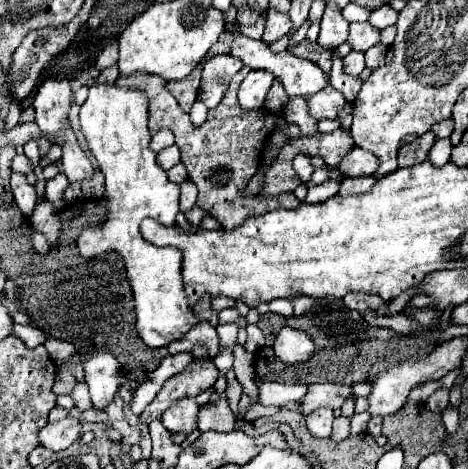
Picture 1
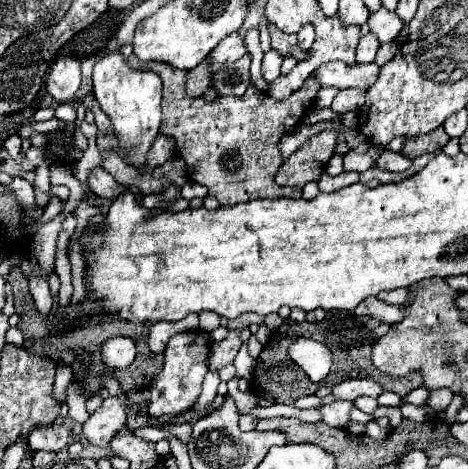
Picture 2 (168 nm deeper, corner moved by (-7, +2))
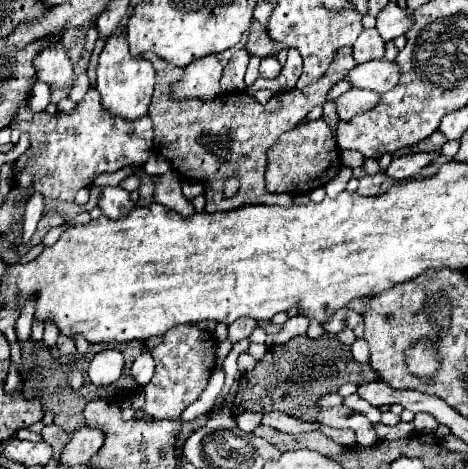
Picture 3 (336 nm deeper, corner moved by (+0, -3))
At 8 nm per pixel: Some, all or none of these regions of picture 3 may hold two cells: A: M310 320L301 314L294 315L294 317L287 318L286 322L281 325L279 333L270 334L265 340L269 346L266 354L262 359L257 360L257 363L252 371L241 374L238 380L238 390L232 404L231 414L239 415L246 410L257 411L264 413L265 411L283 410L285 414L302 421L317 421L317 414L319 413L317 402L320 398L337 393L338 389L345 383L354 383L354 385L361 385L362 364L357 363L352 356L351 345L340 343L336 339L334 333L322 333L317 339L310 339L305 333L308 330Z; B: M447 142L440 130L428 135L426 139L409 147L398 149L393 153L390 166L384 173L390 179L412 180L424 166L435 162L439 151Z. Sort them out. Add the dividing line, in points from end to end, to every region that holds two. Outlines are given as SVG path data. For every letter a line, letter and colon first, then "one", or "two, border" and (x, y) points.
A: two, border (305, 334), (292, 336), (283, 343), (273, 343), (269, 346)
B: two, border (438, 154), (436, 152), (411, 152), (393, 158)

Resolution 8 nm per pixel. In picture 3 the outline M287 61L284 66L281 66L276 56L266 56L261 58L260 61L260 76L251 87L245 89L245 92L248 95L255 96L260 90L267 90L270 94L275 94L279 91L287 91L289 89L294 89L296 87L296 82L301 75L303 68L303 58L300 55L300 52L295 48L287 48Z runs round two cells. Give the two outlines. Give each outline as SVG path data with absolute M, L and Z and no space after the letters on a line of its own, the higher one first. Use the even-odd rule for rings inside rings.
M287 48L287 61L276 79L263 79L258 77L251 87L245 89L248 95L255 96L260 90L267 90L270 94L287 91L296 87L296 82L301 75L303 58L295 48Z
M266 56L261 58L259 67L259 77L267 80L276 79L283 68L278 59L276 59L276 56Z

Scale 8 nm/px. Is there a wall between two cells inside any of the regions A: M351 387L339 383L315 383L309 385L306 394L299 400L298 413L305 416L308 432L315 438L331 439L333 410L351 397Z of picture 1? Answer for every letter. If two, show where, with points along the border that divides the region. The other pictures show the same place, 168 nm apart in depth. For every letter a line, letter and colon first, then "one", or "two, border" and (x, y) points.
A: two, border (333, 409), (326, 406), (319, 407), (305, 416)

